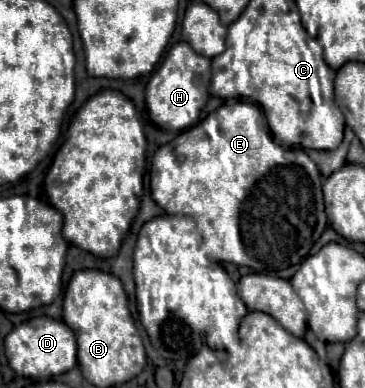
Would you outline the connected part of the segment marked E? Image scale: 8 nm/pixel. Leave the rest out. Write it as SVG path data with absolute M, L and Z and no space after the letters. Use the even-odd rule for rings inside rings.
M250 101L218 107L198 125L160 147L150 167L150 189L152 199L164 210L163 215L184 215L196 221L202 237L202 257L222 267L225 263L246 265L256 273L290 279L328 227L322 201L322 175L316 163L302 149L274 143L262 109Z

